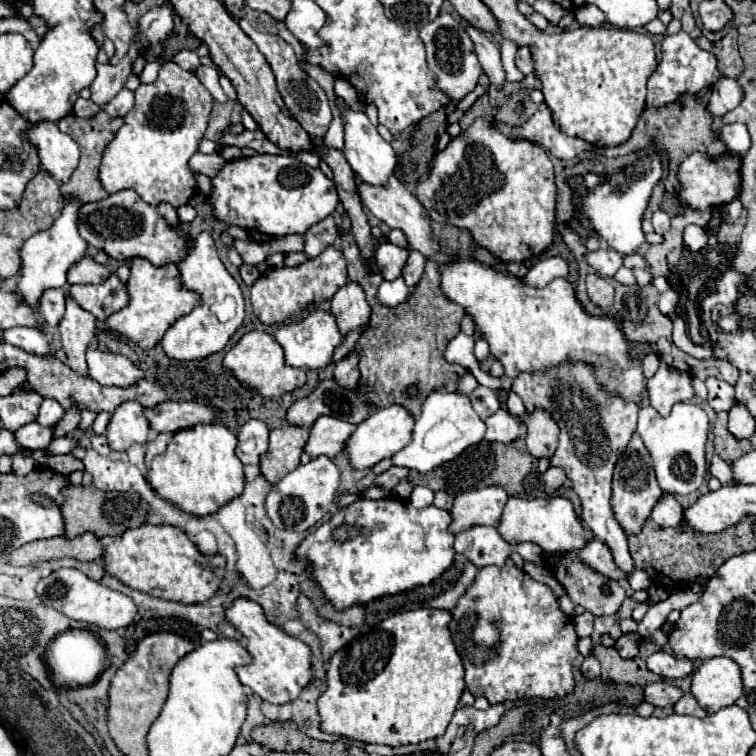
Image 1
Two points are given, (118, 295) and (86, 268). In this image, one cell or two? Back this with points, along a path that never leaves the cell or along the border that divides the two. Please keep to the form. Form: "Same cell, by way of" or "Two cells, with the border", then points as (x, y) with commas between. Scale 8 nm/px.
Two cells, with the border (67, 289), (71, 285), (76, 284), (99, 284), (105, 282), (105, 279), (109, 278), (110, 272), (112, 270)

